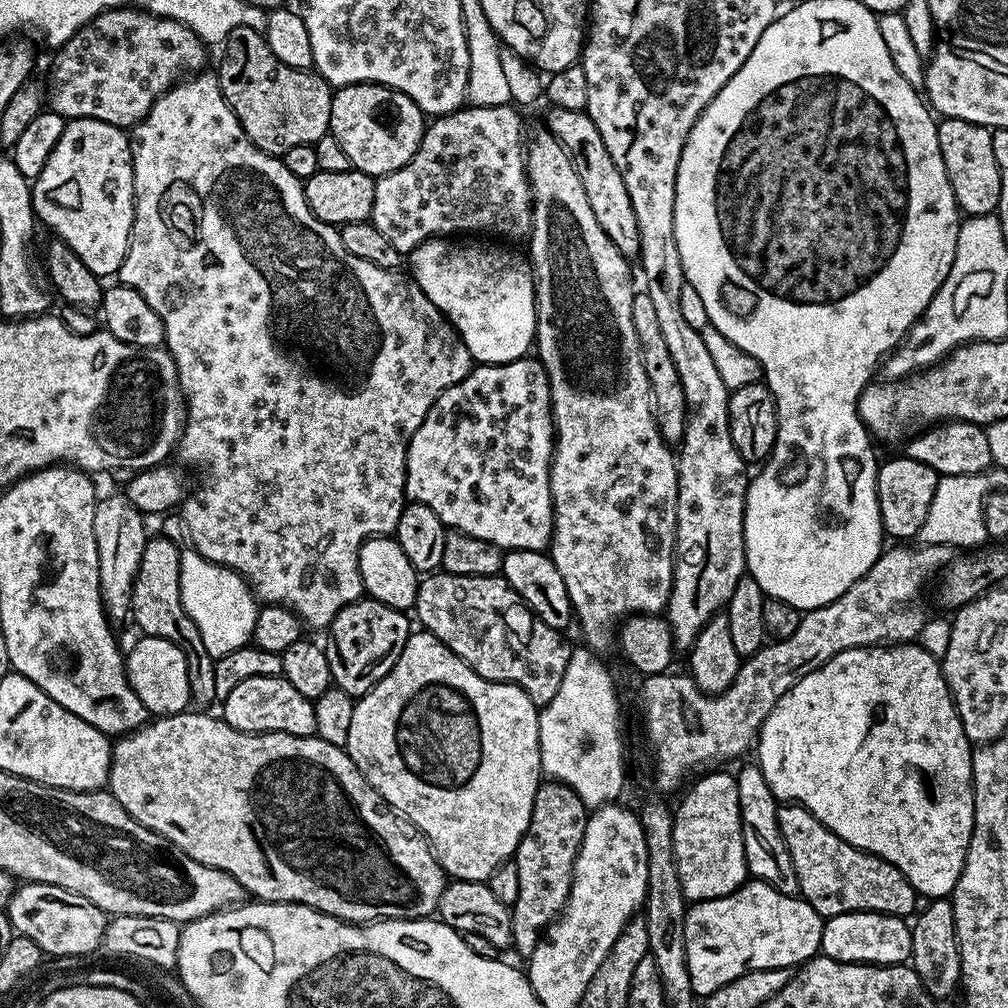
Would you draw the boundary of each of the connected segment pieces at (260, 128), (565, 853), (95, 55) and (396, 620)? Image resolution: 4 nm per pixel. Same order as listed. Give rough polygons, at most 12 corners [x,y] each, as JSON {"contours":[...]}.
{"contours":[[[263,32],[222,45],[220,89],[271,156],[329,135],[333,85],[274,58]],[[557,780],[534,794],[516,848],[512,948],[532,955],[561,915],[587,804]],[[108,8],[52,60],[51,111],[140,123],[204,41]],[[347,604],[326,632],[333,685],[359,698],[414,631],[401,609]]]}

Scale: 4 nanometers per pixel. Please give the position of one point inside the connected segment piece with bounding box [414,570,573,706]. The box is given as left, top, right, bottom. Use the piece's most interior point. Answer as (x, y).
(481, 619)

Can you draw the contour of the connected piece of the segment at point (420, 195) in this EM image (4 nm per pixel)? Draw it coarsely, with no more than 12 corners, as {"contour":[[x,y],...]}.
{"contour":[[508,104],[433,119],[379,177],[401,254],[451,232],[520,240],[532,193]]}

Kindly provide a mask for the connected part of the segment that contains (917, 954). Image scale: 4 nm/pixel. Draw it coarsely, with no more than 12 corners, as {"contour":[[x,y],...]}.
{"contour":[[951,899],[911,921],[912,958],[937,1002],[962,984]]}

